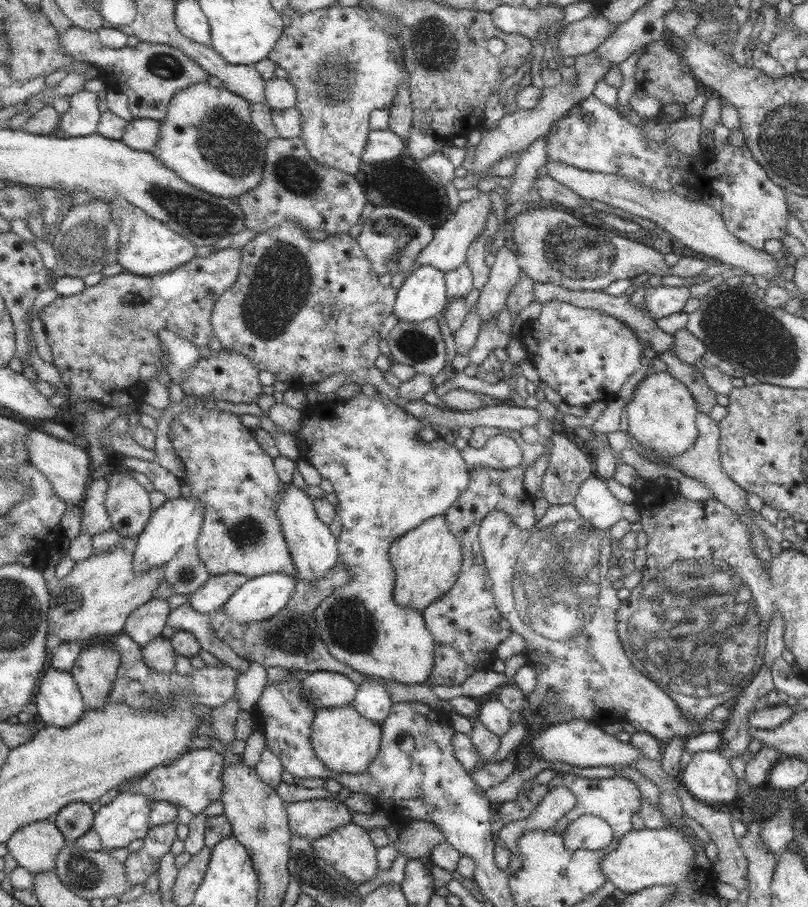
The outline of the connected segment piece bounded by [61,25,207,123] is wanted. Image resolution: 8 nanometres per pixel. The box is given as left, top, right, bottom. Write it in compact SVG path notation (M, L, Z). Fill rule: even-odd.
M72 25L61 34L67 54L79 62L101 66L103 72L119 76L119 92L127 95L127 109L133 119L150 119L157 123L166 119L167 105L171 97L190 84L206 82L207 73L195 64L182 50L166 44L138 42L129 48L115 49L101 42L98 31L87 31Z

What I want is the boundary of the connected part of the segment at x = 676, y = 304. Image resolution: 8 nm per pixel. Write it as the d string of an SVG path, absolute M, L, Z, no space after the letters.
M659 285L649 287L644 296L642 306L646 307L656 320L681 313L688 298L688 286L667 287Z

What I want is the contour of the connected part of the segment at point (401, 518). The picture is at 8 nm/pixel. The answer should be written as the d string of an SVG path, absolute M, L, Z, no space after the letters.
M360 392L359 395L356 395L350 400L346 400L343 404L333 404L328 401L324 403L311 403L299 411L301 411L301 421L299 421L298 424L301 425L292 432L292 438L297 442L296 448L298 448L298 454L301 454L301 458L305 458L305 462L310 464L320 474L323 480L329 480L333 487L333 493L337 500L334 511L336 512L336 516L339 517L341 525L341 530L337 538L337 564L342 564L348 574L348 581L339 586L339 588L334 588L330 596L324 599L322 603L319 603L317 608L312 611L313 617L315 617L317 631L319 631L319 637L322 638L331 657L343 662L345 665L349 665L351 669L363 674L365 677L381 678L385 681L395 681L404 685L424 683L425 679L430 677L434 666L433 634L426 628L419 611L413 608L403 608L401 605L395 604L394 567L390 563L389 548L395 539L398 539L401 535L405 535L407 531L413 531L415 527L418 527L419 524L427 519L437 515L444 515L449 510L450 506L458 499L458 496L466 490L469 484L469 468L466 466L466 461L462 459L461 452L455 445L445 442L442 438L428 442L429 446L427 446L425 441L415 442L415 432L418 432L423 426L429 426L435 430L433 425L429 424L428 421L425 422L420 418L411 416L406 410L395 405L395 402L391 402L387 397L379 394L375 395L375 397L365 397L365 395Z

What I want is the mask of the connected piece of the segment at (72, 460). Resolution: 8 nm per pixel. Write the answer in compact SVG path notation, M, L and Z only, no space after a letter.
M32 430L26 443L30 450L30 462L51 481L55 494L69 506L82 504L91 482L92 472L92 458L87 448L38 430Z

